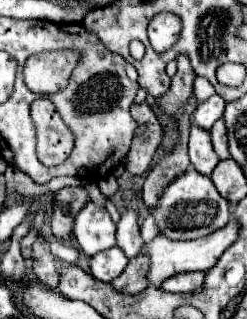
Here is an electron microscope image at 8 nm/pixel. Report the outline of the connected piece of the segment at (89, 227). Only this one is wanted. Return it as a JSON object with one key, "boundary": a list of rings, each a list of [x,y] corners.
{"boundary":[[[86,202],[86,206],[74,218],[74,236],[80,250],[94,256],[100,250],[108,250],[116,244],[116,224],[104,208]]]}

